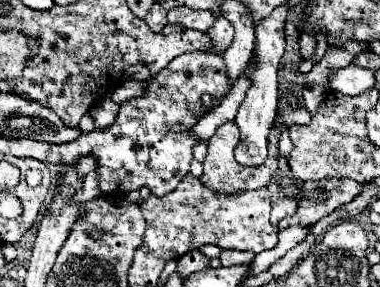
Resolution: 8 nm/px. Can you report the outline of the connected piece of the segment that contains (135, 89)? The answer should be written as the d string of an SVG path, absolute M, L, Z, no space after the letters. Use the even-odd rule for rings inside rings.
M125 81L125 83L121 83L121 85L113 91L111 99L113 99L117 105L121 105L121 103L125 103L125 101L129 101L129 99L143 97L145 93L147 93L147 81Z

